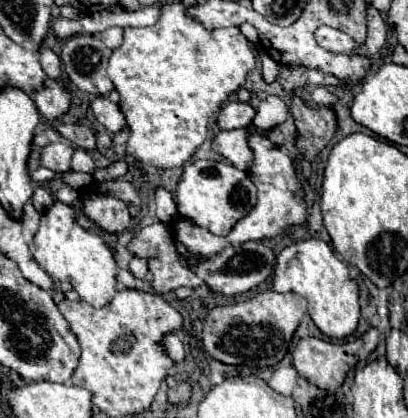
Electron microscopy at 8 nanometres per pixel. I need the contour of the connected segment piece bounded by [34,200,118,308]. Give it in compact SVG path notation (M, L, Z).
M54 202L50 210L42 214L40 228L34 236L34 260L54 278L54 280L68 280L72 288L80 294L84 302L94 308L102 308L112 302L116 294L116 260L108 244L102 236L84 230L76 220L80 216L80 208L68 206L64 202Z

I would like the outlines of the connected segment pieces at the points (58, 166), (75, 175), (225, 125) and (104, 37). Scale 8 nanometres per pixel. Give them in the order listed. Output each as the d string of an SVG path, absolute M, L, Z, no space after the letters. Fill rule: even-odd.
M48 144L42 150L42 160L40 164L54 170L54 172L68 172L70 170L70 158L72 158L74 148L68 144Z
M68 172L66 174L66 182L68 182L68 186L80 190L80 188L92 184L92 176L90 174L82 174L82 172Z
M228 102L218 114L220 130L234 130L250 126L254 118L254 108L248 102Z
M108 28L108 30L104 30L102 34L100 34L100 40L108 46L108 48L118 48L120 44L122 44L122 34L124 34L124 30L122 28Z

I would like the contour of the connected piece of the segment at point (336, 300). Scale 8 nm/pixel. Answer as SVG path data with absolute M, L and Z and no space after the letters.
M320 238L298 240L286 246L274 268L274 290L276 292L298 292L308 300L308 314L314 324L330 338L350 336L360 320L360 288L354 278L350 278L350 268L342 262L336 252Z

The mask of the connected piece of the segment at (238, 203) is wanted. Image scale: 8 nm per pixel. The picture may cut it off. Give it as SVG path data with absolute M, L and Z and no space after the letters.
M194 160L184 166L174 198L178 202L178 214L182 218L188 218L198 226L208 228L212 234L226 236L232 226L254 208L256 186L244 170L238 170L228 162Z

